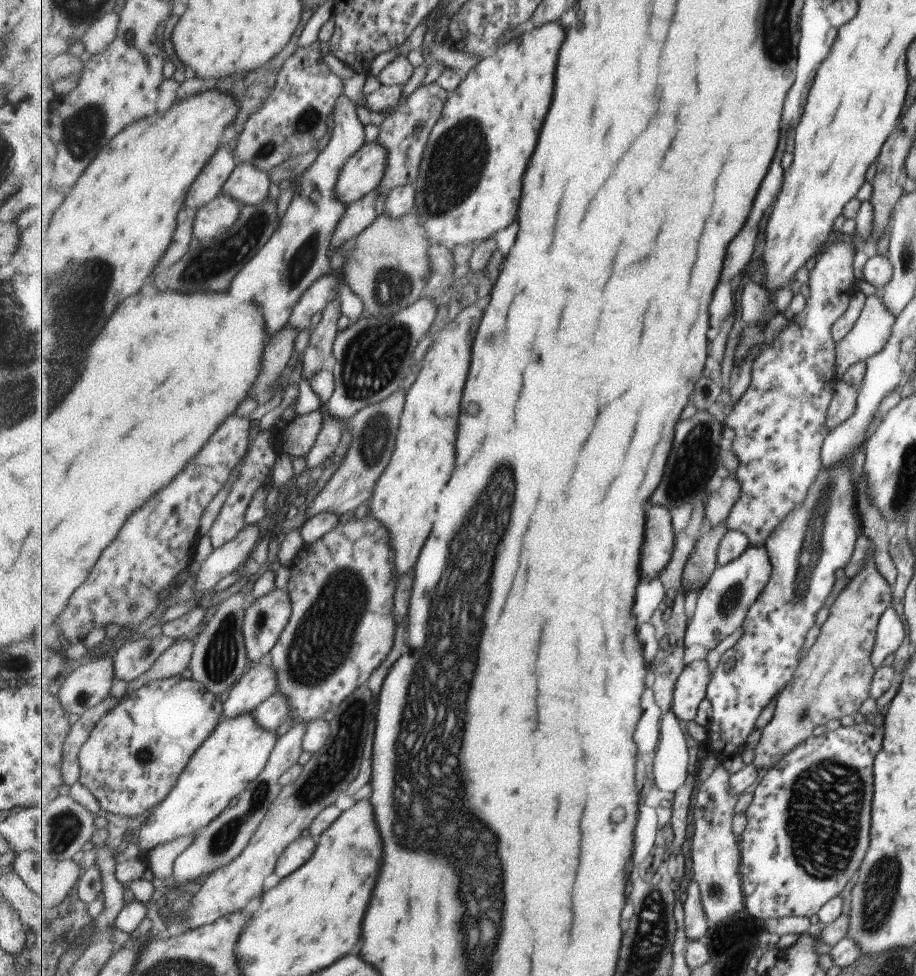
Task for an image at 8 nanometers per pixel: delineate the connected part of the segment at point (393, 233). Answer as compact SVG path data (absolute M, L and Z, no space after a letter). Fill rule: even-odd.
M416 211L405 217L384 213L356 238L353 256L346 265L346 276L352 290L362 298L365 314L396 314L425 296L432 278L431 245L434 244L431 244L429 230Z

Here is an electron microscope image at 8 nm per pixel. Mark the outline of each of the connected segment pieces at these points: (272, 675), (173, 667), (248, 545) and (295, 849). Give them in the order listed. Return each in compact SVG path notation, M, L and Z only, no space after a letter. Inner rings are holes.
M268 661L253 667L235 684L225 702L224 718L229 719L255 710L279 692L279 672Z
M196 640L175 641L175 643L158 659L158 662L138 680L132 681L126 694L134 694L151 682L170 677L181 676L184 670L191 668L195 654Z
M257 524L244 527L240 534L222 548L216 549L202 564L195 586L198 595L207 595L228 576L240 572L250 560L254 548L262 540L260 526Z
M309 833L302 835L288 847L279 860L276 874L285 879L300 870L317 853L319 842Z

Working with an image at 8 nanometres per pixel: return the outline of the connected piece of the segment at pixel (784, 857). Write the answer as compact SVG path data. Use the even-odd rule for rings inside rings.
M861 723L847 727L839 727L834 731L823 730L820 734L800 743L795 751L787 754L775 767L772 767L760 781L755 790L755 799L747 810L749 825L740 837L743 849L743 875L744 890L748 897L748 910L756 918L763 918L769 922L773 919L801 916L811 917L818 914L818 910L831 898L838 896L848 880L858 872L866 848L868 848L868 832L870 832L870 800L872 800L872 760L882 748L882 729L877 729L873 724Z

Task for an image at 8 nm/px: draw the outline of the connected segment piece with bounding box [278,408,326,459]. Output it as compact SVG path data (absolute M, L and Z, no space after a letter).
M320 408L295 417L284 428L285 432L278 443L280 452L307 459L316 443L324 418L326 418L326 414Z

